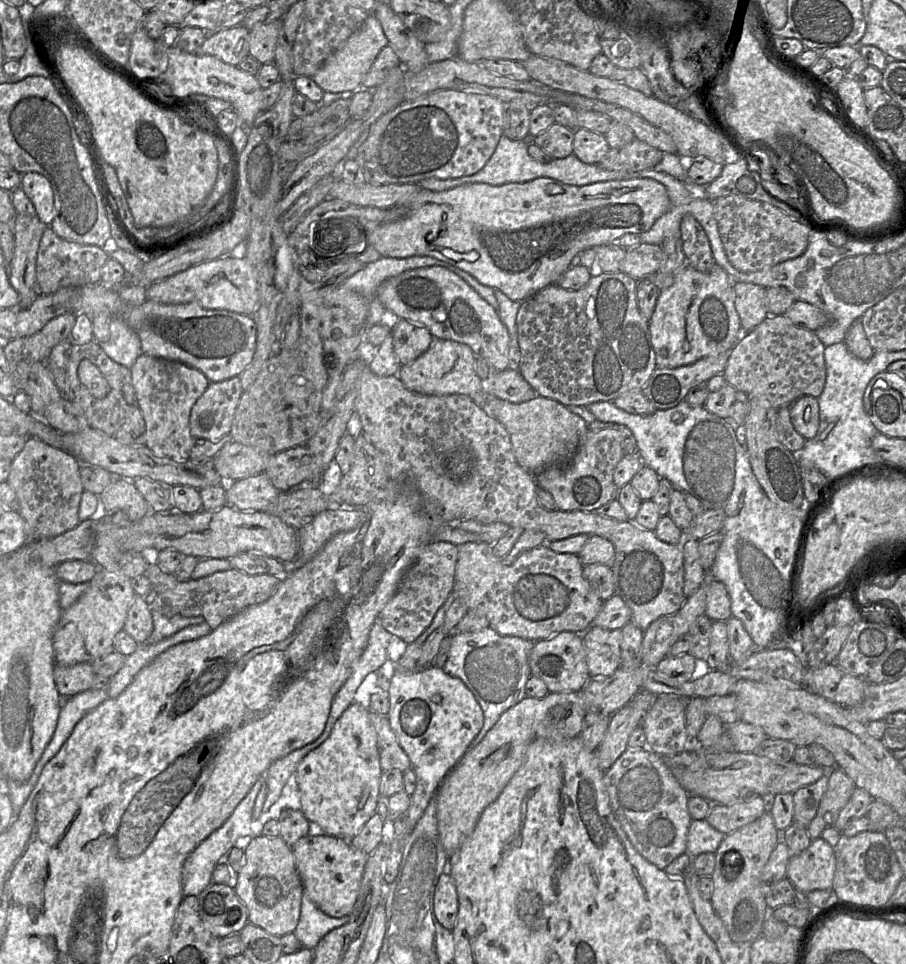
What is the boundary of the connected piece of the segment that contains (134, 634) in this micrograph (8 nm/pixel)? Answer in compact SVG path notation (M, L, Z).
M135 595L124 624L124 630L139 644L148 642L154 629L150 605L143 597Z

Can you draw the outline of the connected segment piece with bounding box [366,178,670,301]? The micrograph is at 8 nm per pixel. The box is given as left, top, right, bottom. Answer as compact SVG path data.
M537 178L525 183L507 183L499 186L492 186L486 183L465 184L438 192L422 189L415 197L409 200L409 204L402 206L407 206L410 210L405 217L381 224L374 228L373 231L366 232L369 243L380 253L381 257L434 257L464 270L483 285L501 290L513 301L523 301L545 287L555 284L559 277L570 268L573 257L579 255L582 251L592 247L616 243L621 236L627 233L641 234L650 230L655 221L668 210L670 201L666 188L661 183L648 178L612 180L584 186L566 185L552 178Z

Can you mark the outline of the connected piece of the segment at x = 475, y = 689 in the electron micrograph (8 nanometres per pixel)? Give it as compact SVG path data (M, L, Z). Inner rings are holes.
M490 626L474 633L453 631L449 657L443 669L447 674L464 682L484 714L483 727L470 744L469 750L482 741L505 711L526 697L525 686L532 676L529 654L535 642L537 641L500 635Z

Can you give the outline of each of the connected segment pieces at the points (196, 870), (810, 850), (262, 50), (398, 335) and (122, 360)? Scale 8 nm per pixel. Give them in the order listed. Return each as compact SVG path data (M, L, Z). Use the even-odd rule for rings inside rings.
M264 777L259 778L224 824L205 838L187 857L182 867L182 890L184 897L198 896L205 888L207 888L212 883L212 872L216 864L220 861L225 861L226 855L230 849L234 847L236 840L239 837L246 837L252 834L252 810L256 796L263 783Z
M819 837L801 853L791 855L787 864L787 879L795 890L804 894L829 890L833 886L835 869L834 848Z
M282 19L256 24L249 31L249 55L261 64L273 63L274 52L282 29Z
M404 319L394 325L392 336L395 355L402 365L412 363L425 353L434 340L426 327Z
M113 317L109 340L99 344L108 357L127 368L143 353L139 336L120 317Z

